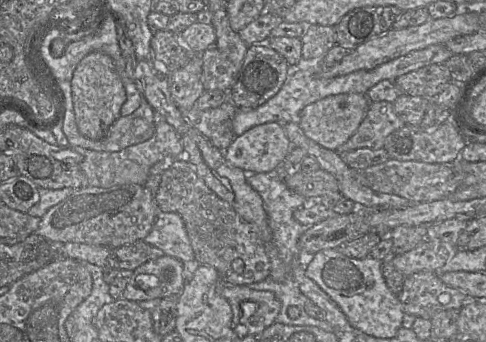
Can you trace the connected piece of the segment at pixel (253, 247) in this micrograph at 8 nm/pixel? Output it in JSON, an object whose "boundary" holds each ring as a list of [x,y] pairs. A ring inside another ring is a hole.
{"boundary":[[[174,159],[161,174],[155,199],[162,212],[178,213],[183,219],[195,259],[214,267],[220,281],[228,285],[250,285],[270,276],[271,265],[266,244],[257,229],[244,221],[229,203],[218,197],[185,159]]]}

